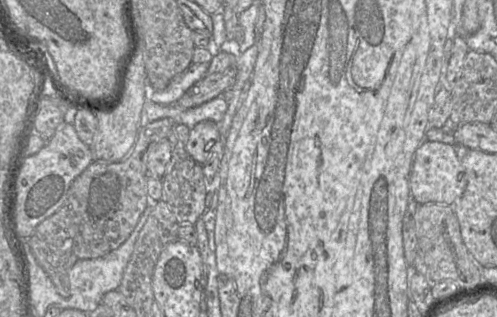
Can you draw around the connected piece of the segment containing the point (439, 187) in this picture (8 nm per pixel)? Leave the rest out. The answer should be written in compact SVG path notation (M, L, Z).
M426 140L416 149L409 175L410 194L414 201L452 205L463 194L466 184L465 169L455 145Z

